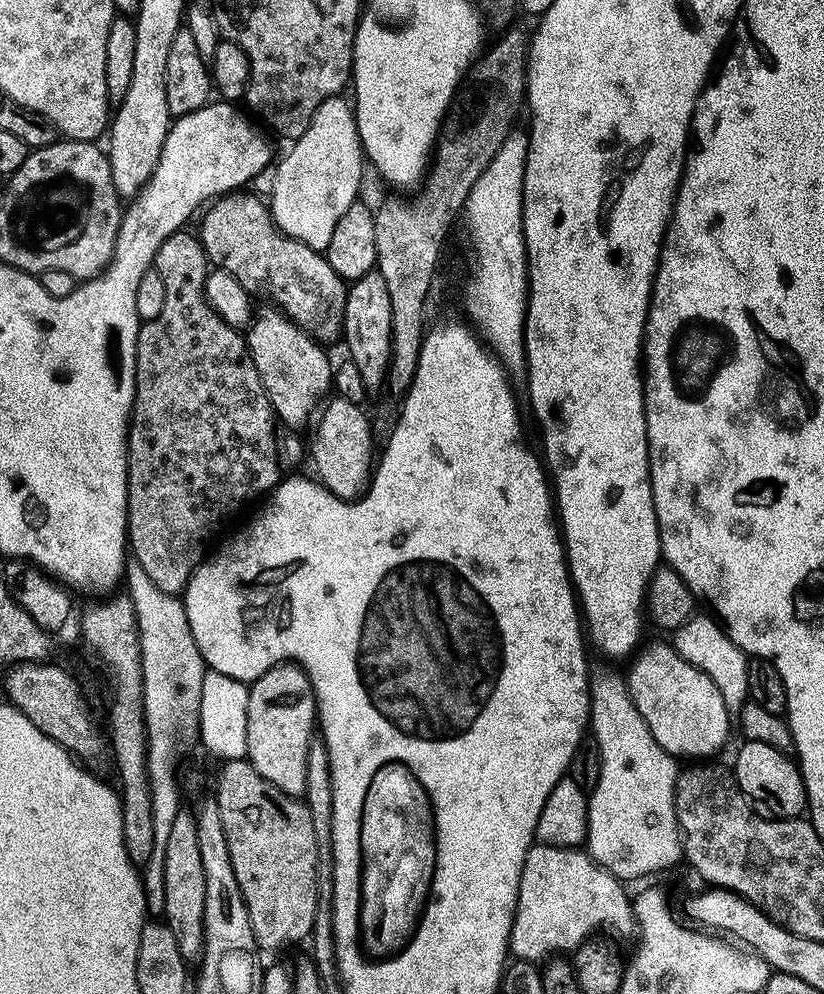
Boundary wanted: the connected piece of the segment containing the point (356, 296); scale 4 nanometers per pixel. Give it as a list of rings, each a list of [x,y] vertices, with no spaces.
[[[373,270],[362,274],[362,278],[351,281],[347,285],[347,296],[345,298],[345,308],[342,311],[343,329],[342,341],[348,347],[347,359],[358,366],[358,374],[362,374],[362,382],[365,389],[385,387],[388,378],[388,363],[392,353],[392,311],[390,310],[390,290],[386,287],[386,278],[378,270]]]

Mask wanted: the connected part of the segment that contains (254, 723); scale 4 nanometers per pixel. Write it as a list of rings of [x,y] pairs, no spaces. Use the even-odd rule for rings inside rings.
[[[285,662],[266,670],[259,678],[251,681],[248,689],[248,713],[246,714],[246,759],[278,790],[287,796],[303,797],[306,790],[306,756],[314,739],[314,729],[318,724],[316,695],[312,692],[310,678],[295,662]]]

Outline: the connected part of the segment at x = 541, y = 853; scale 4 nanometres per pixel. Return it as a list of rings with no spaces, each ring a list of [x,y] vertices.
[[[533,843],[522,866],[516,913],[508,939],[511,955],[518,960],[544,962],[557,954],[572,954],[585,940],[595,937],[599,928],[612,938],[631,932],[633,935],[634,904],[630,896],[628,900],[624,888],[587,851]]]

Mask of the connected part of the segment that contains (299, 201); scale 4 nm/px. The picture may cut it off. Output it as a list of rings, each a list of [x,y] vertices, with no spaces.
[[[343,95],[332,96],[326,102],[322,102],[322,106],[318,106],[318,110],[312,116],[312,120],[308,124],[308,129],[304,136],[299,136],[294,143],[289,147],[290,152],[281,160],[274,178],[274,184],[272,186],[272,198],[268,200],[268,207],[272,218],[281,232],[287,236],[292,236],[298,241],[302,241],[304,244],[310,246],[316,251],[325,251],[330,242],[330,234],[334,234],[334,226],[338,222],[338,218],[342,218],[342,214],[346,214],[346,210],[350,205],[357,201],[358,190],[362,184],[362,168],[366,166],[366,160],[363,155],[363,148],[360,144],[360,135],[357,133],[356,117],[354,115],[354,108],[351,103],[348,104],[344,101]]]

